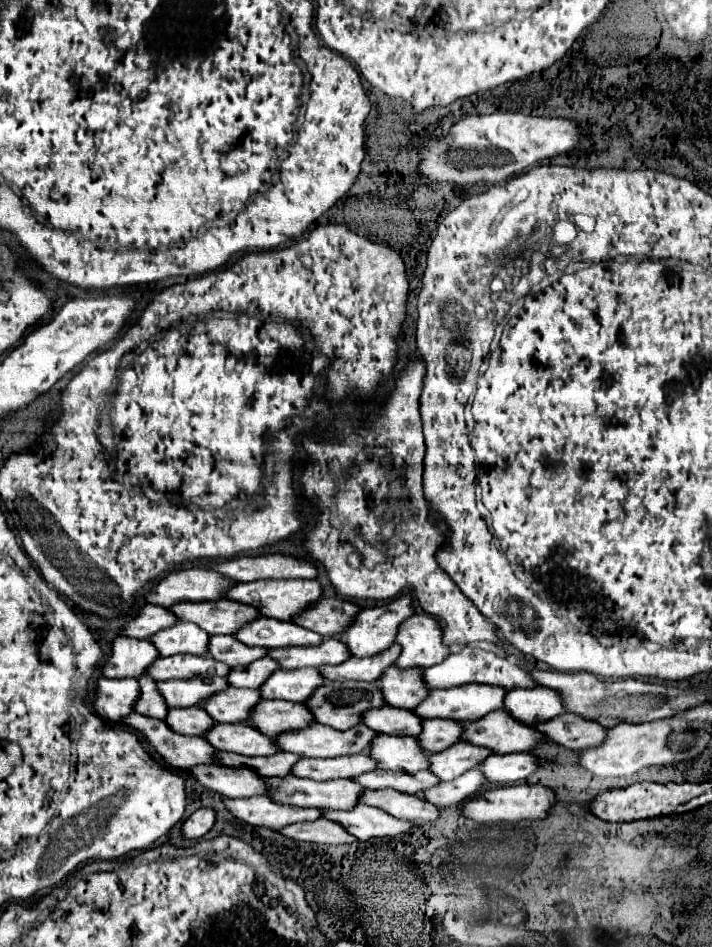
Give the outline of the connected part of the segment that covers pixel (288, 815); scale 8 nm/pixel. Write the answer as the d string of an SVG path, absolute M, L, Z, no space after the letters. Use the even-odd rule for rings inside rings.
M250 796L244 800L224 798L222 802L234 818L250 826L266 826L272 830L280 830L294 822L320 818L318 808L304 810L304 808L294 808L294 806L276 806L274 802L268 802L268 798L264 796Z

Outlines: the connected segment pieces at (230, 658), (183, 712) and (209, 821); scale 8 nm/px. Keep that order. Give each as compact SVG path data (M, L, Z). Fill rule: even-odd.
M210 636L208 654L210 654L210 658L234 668L234 666L246 666L248 662L262 658L266 654L266 650L244 646L242 642L236 642L232 636Z
M200 706L172 708L172 710L168 710L164 722L174 732L188 734L188 736L202 736L204 730L208 730L208 726L212 726L212 720L208 718L208 714L204 714L204 710L200 710Z
M200 808L190 818L186 818L186 822L180 828L180 834L186 840L198 840L198 838L202 838L212 828L214 820L216 820L214 818L214 810Z

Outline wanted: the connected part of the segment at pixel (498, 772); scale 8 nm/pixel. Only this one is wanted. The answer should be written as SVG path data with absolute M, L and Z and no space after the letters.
M530 752L520 754L490 754L484 762L480 762L480 772L484 774L488 784L516 784L526 780L536 770L538 758Z

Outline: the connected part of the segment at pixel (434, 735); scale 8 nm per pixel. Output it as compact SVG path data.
M422 720L422 732L416 736L420 748L428 754L446 750L452 742L458 742L456 730L460 730L458 722L444 722L444 720Z

